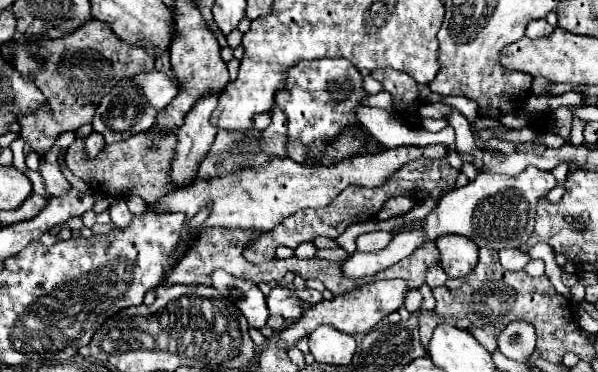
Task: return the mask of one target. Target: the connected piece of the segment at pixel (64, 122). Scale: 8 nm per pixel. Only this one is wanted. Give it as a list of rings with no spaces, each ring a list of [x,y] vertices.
[[[96,20],[86,22],[74,34],[60,40],[40,40],[36,58],[40,58],[44,64],[32,76],[32,80],[44,94],[46,104],[40,106],[40,110],[20,114],[16,120],[22,126],[20,132],[28,150],[40,156],[52,148],[60,134],[76,132],[80,126],[92,122],[100,100],[116,86],[118,80],[134,78],[136,74],[150,72],[154,68],[154,58],[146,50],[120,42],[112,34],[110,26]]]

